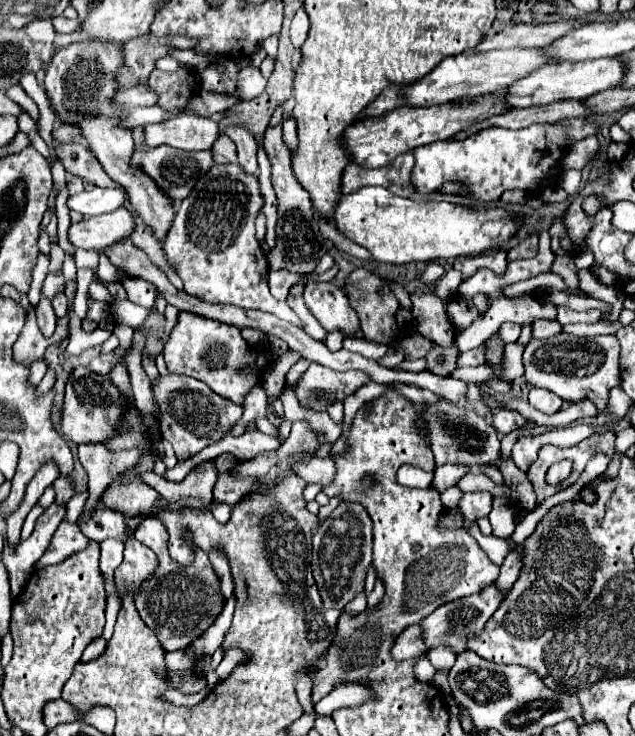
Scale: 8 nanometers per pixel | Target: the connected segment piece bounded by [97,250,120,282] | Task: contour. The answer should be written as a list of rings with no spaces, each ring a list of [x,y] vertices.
[[[102,250],[99,253],[99,263],[98,263],[98,268],[97,268],[97,275],[104,282],[120,281],[120,278],[116,272],[116,268],[111,264],[108,258],[106,258]]]

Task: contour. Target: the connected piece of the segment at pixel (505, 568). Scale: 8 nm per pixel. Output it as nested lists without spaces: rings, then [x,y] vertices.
[[[514,550],[504,558],[504,564],[500,566],[500,576],[498,576],[498,582],[496,582],[498,588],[510,590],[512,584],[518,580],[520,570],[522,570],[522,556],[520,556],[520,550]]]

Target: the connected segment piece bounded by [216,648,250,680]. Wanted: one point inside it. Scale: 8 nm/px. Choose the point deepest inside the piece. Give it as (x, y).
(232, 658)

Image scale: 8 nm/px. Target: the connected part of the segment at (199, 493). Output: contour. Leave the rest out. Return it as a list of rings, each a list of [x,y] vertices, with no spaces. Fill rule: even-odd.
[[[214,460],[200,462],[194,472],[186,476],[182,482],[165,480],[161,475],[154,472],[146,472],[141,479],[153,487],[163,498],[169,502],[176,502],[180,498],[193,497],[210,502],[212,500],[212,488],[216,484],[218,470],[214,466]]]

